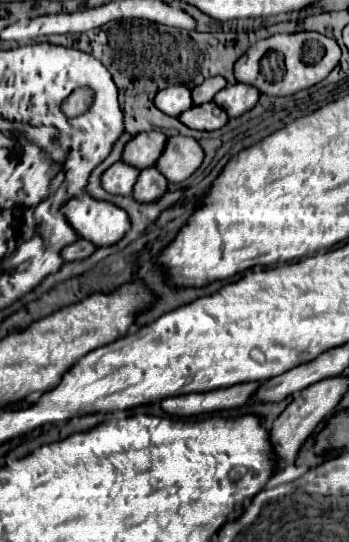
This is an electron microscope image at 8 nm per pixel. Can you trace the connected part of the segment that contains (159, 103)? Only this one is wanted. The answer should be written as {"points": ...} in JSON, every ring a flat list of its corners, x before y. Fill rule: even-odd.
{"points":[[173,85,155,95,155,107,165,115,179,117,183,111,193,107,191,91,185,85]]}

